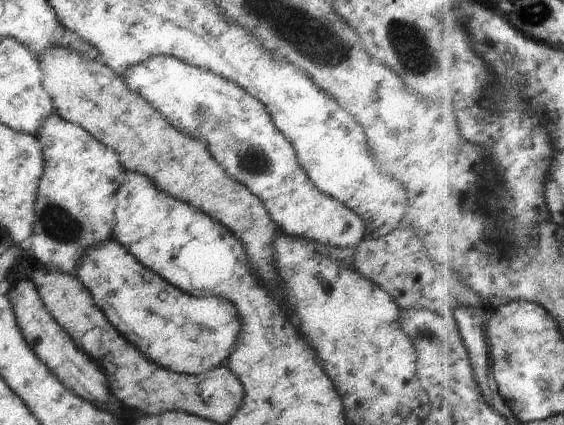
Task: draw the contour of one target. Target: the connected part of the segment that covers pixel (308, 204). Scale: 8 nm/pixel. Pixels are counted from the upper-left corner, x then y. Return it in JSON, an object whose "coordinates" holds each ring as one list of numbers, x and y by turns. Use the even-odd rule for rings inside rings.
{"coordinates":[[156,56,148,58,147,60,141,61,139,64,131,65,122,75,122,79,129,85,133,92,139,93,144,96,144,99,157,109,178,131,202,141,205,143,208,151,212,153,212,157,229,173,232,179,245,185,256,197,259,197,265,208,268,210,272,221,277,225,278,230,287,236,296,236,299,238,307,238,309,241,318,242,324,244,325,246,332,246,333,248,354,248,357,243,363,239,366,228,364,220,356,213,352,211,347,205,344,205,341,201,336,198,325,194,320,191,314,184,313,181,307,176,307,173,302,169,300,162,298,161,295,149,292,147,291,141,286,139,283,133,274,125,272,121,272,116,269,111,256,99,252,97,251,93,248,93,245,89,242,89,236,83,227,80,225,77,219,76,218,74,209,72,208,70,190,65,185,61,180,61,174,56]]}

